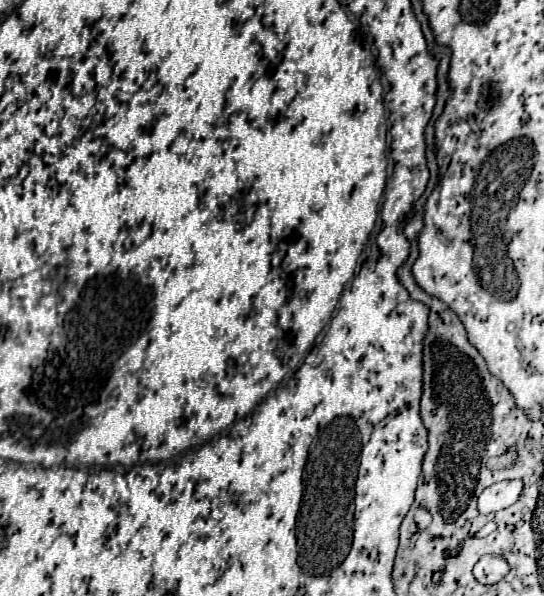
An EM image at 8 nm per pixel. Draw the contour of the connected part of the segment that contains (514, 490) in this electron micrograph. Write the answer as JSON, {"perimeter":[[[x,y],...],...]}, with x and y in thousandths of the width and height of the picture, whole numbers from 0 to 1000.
{"perimeter":[[[950,805],[917,809],[917,812],[906,812],[906,815],[892,819],[881,832],[881,859],[925,856],[932,849],[928,832],[954,832],[958,819],[961,819],[961,812],[950,809]]]}

